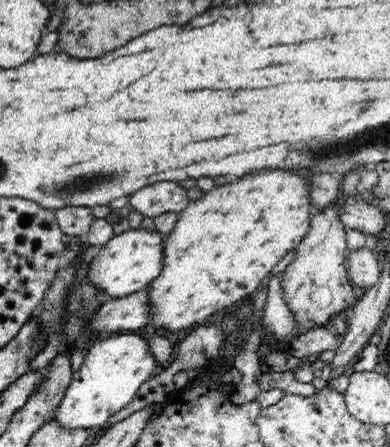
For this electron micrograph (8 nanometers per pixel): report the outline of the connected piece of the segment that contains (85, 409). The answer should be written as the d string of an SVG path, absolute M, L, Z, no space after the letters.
M124 331L97 341L88 349L80 368L72 374L64 397L56 408L54 420L67 430L102 427L107 419L119 412L153 374L159 362L151 354L148 339L141 331Z

